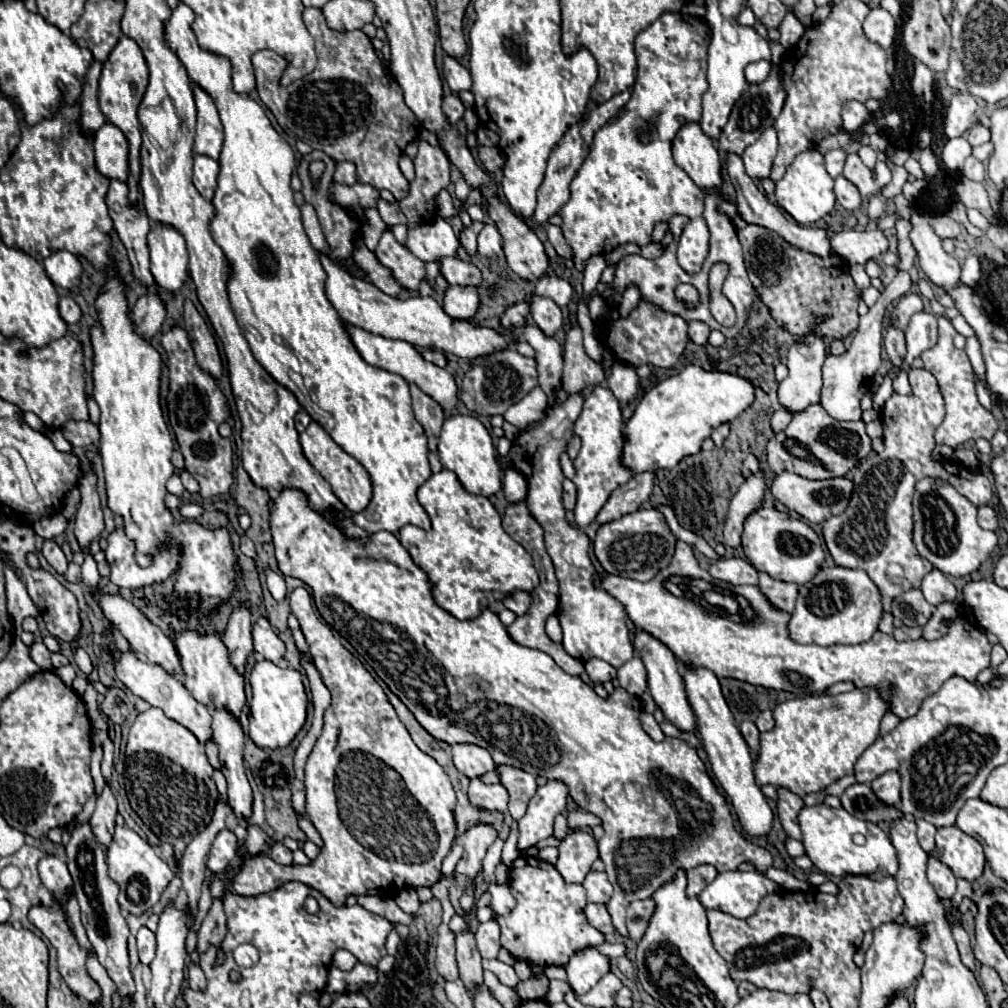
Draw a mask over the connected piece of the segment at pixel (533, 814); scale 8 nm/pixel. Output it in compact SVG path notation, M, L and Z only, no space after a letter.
M548 781L544 787L538 787L536 795L530 799L528 803L528 811L526 815L518 821L518 851L524 853L530 847L534 847L540 839L546 839L552 835L552 825L554 825L554 817L558 813L566 811L566 799L568 799L568 789L562 781Z

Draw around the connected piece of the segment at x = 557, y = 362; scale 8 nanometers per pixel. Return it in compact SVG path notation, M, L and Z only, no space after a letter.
M524 325L522 337L534 347L540 387L546 391L548 397L552 397L554 387L558 387L558 375L562 373L562 363L564 363L562 345L554 337L544 335L544 331L536 325Z

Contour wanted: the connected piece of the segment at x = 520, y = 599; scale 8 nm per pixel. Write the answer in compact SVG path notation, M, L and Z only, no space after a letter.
M514 591L514 593L504 597L504 605L510 611L514 611L516 615L524 615L528 611L528 607L530 607L530 593L526 593L526 591Z

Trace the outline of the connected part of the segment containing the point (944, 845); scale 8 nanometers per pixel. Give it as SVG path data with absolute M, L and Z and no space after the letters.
M942 827L936 831L936 847L930 853L940 863L948 865L954 877L974 881L982 875L984 869L984 853L982 845L958 831L958 827Z

